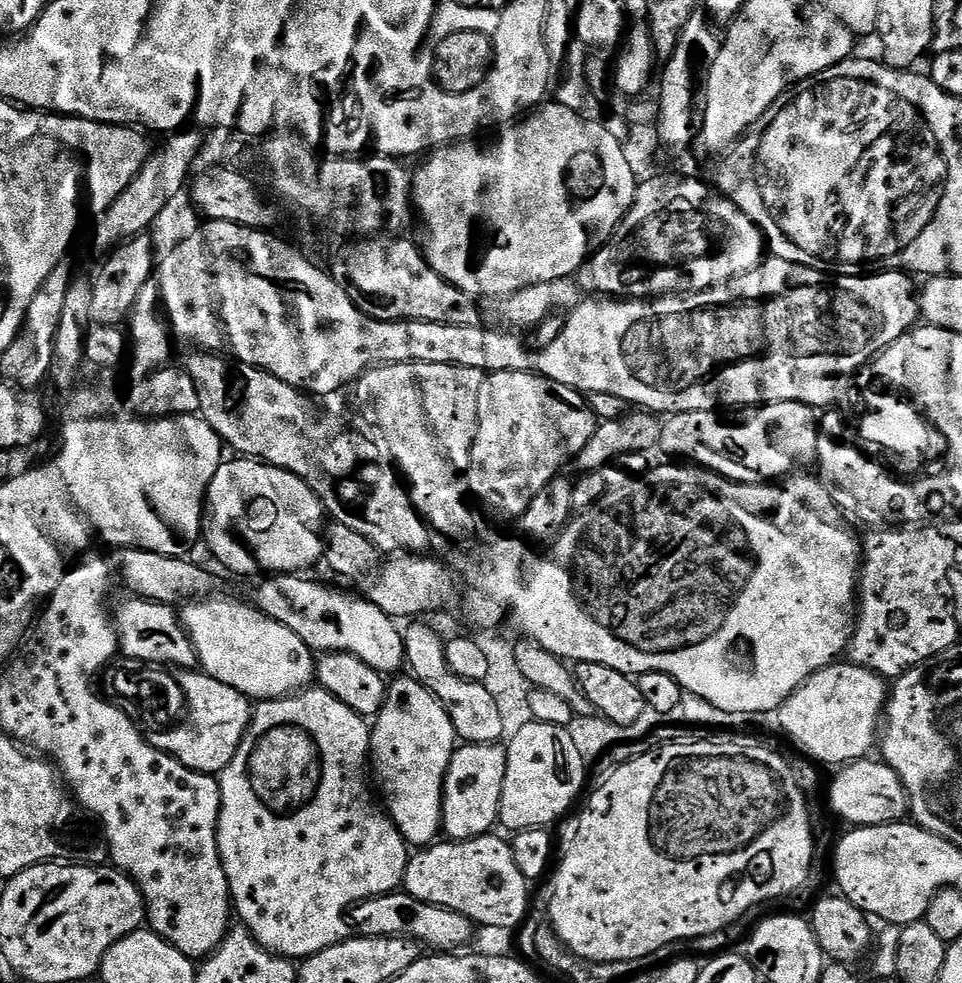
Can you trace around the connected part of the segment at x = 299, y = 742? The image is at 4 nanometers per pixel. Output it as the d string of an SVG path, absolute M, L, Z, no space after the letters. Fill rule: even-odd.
M309 686L309 687L307 687L307 688L305 688L305 689L303 689L303 690L301 690L301 691L299 691L299 692L297 692L297 693L295 693L295 694L293 694L293 695L290 695L290 696L281 696L281 697L280 697L280 699L278 699L278 700L261 700L261 701L259 701L259 703L257 703L257 704L256 704L256 705L255 705L255 708L254 708L254 711L253 711L253 713L252 713L252 720L251 720L251 721L250 721L250 723L248 723L248 729L247 729L247 730L246 730L246 734L245 734L245 735L244 735L244 737L243 737L243 738L242 738L242 742L241 742L241 743L240 743L240 745L239 745L239 746L238 746L238 750L237 750L237 751L236 751L236 753L235 753L235 754L234 754L234 758L233 758L233 759L232 759L232 761L231 761L231 762L230 762L230 766L226 766L226 767L225 767L225 768L224 768L224 770L223 770L223 772L221 772L221 773L219 773L219 776L218 776L218 779L219 779L219 782L220 782L220 821L219 821L219 822L218 822L218 826L217 826L217 827L216 827L216 841L217 841L217 842L218 842L218 846L219 846L219 847L220 847L220 861L221 861L221 862L222 862L222 866L223 866L223 867L224 867L224 869L225 869L225 870L226 870L226 878L227 878L227 879L228 879L228 888L229 888L229 889L230 889L230 891L232 891L232 903L233 903L233 905L234 905L234 912L235 912L235 915L236 915L236 916L237 916L237 917L238 917L238 920L239 920L239 923L240 923L240 924L241 924L241 925L243 925L243 927L245 927L245 928L247 928L247 930L248 930L248 933L250 933L250 935L251 935L251 936L252 936L252 937L254 937L254 938L255 938L255 940L256 940L256 941L258 941L258 943L259 943L259 944L261 944L261 945L262 945L262 946L263 946L263 948L264 948L264 949L265 949L265 950L266 950L266 951L267 951L267 952L273 952L273 954L275 954L275 955L276 955L276 956L287 956L287 957L288 957L288 959L289 959L289 960L291 960L291 961L293 961L293 962L300 962L300 961L303 961L303 960L304 960L304 959L305 959L305 958L307 958L307 957L309 957L309 956L313 956L313 955L314 955L314 954L318 954L318 953L319 953L319 952L321 952L321 951L322 951L322 950L326 950L326 949L327 949L327 948L329 948L329 947L330 947L330 946L334 946L334 945L335 945L335 944L337 944L337 943L338 943L338 942L342 942L342 941L343 941L343 940L346 940L346 939L349 939L349 936L350 936L350 920L349 920L349 917L348 917L348 915L349 915L349 912L350 912L350 910L351 910L351 908L352 908L352 907L353 907L353 906L355 906L355 905L356 905L356 904L360 904L360 903L362 903L362 902L363 902L363 901L364 901L364 900L369 900L369 899L370 899L370 898L374 898L374 897L375 897L375 896L384 896L384 895L386 895L386 894L387 894L387 893L388 893L388 892L395 892L395 891L397 891L397 889L399 889L399 888L400 888L400 887L401 887L401 885L403 885L403 882L404 882L404 875L405 875L405 874L406 874L406 866L407 866L407 865L408 865L408 862L409 862L409 859L410 859L410 848L409 848L409 845L407 845L407 844L405 844L405 842L404 842L404 839L403 839L403 838L402 838L402 834L401 834L401 833L400 833L400 832L399 832L399 830L397 830L397 829L396 829L396 824L395 824L395 823L394 823L394 821L392 821L392 820L391 820L391 818L390 818L390 817L388 817L388 813L387 813L387 811L385 811L385 809L384 809L384 808L383 808L383 807L381 807L381 805L380 805L380 804L379 804L379 803L378 803L378 800L377 800L377 797L376 797L376 796L375 796L375 795L374 795L374 792L373 792L373 796L374 796L374 797L372 797L372 792L371 792L371 790L370 790L370 789L368 789L368 780L369 780L369 784L370 784L370 724L369 724L369 721L368 721L368 720L367 720L367 719L365 719L365 717L362 717L362 716L360 716L360 715L358 715L358 714L357 714L357 713L356 713L356 712L355 712L355 711L354 711L354 710L350 710L350 706L346 706L346 702L338 702L338 698L334 698L334 697L333 697L333 696L332 696L332 695L331 695L331 694L329 694L329 692L327 692L327 690L325 690L325 688L322 688L322 687L319 687L319 686Z

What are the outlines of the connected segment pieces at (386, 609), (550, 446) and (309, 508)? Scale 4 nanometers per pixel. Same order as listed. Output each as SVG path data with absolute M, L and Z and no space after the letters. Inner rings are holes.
M392 554L379 565L372 585L366 592L366 599L387 616L420 618L423 612L440 612L452 603L457 603L458 588L452 572L440 560L427 560L424 554Z
M489 372L485 375L482 386L478 390L478 418L477 418L477 434L473 442L472 457L470 458L469 468L466 475L469 493L474 497L477 496L486 507L492 512L497 512L500 516L512 516L519 518L526 510L526 506L530 506L530 502L534 502L534 497L538 494L538 490L545 488L552 479L561 475L563 464L571 465L576 459L576 455L582 450L582 446L586 446L590 435L590 413L588 411L588 401L579 392L575 392L572 388L562 386L558 382L554 382L545 376L538 376L534 372Z
M232 458L221 464L214 482L208 487L208 499L204 505L202 525L203 543L208 543L212 556L224 568L248 576L256 564L268 574L300 574L311 564L321 563L326 540L322 533L326 528L326 513L320 499L294 474L285 468L276 468L256 458Z

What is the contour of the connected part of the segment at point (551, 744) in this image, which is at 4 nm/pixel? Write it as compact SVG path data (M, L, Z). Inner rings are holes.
M527 722L507 741L506 778L502 782L502 802L500 803L501 825L509 828L509 833L524 832L528 828L548 828L571 806L584 784L586 759L574 746L567 728Z

